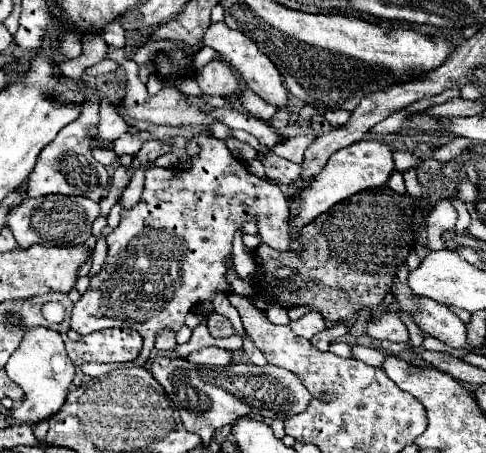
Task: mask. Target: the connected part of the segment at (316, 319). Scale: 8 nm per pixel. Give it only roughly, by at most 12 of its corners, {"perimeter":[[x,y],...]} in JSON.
{"perimeter":[[317,310],[307,312],[301,320],[291,322],[297,336],[313,338],[325,328]]}

